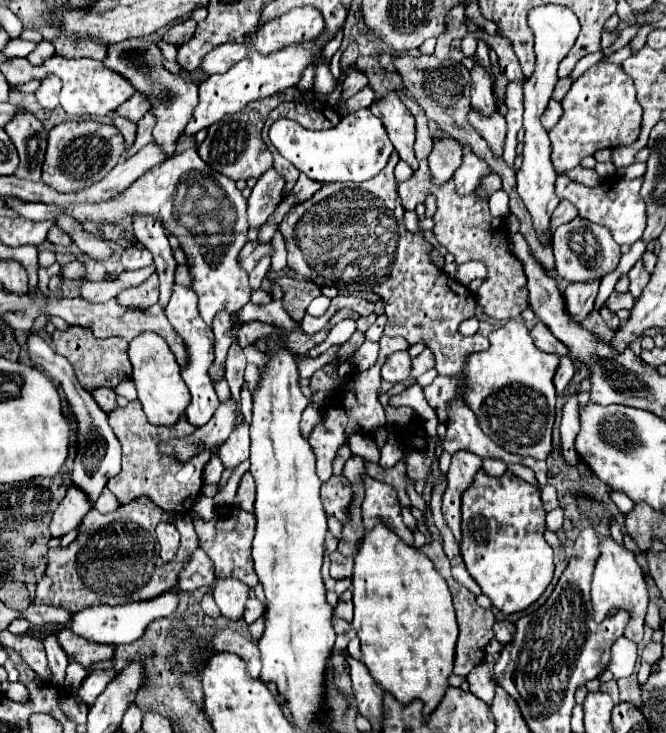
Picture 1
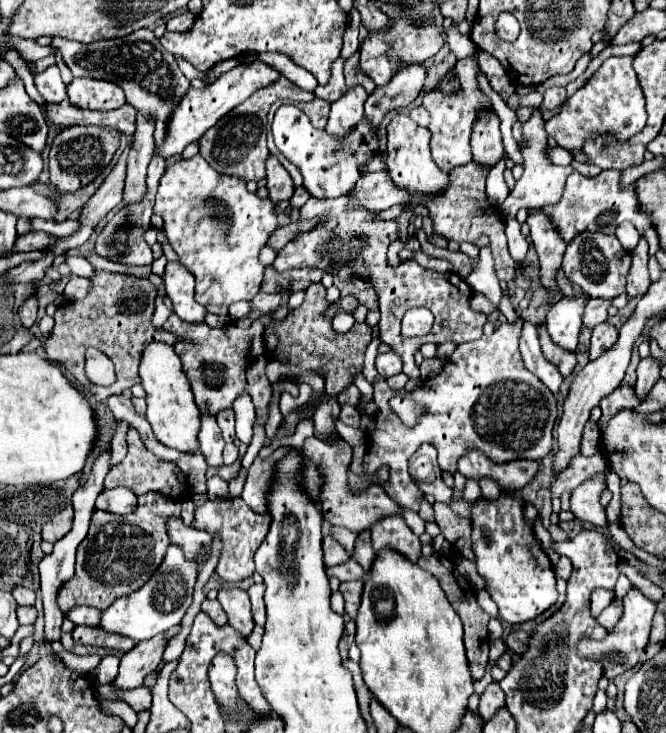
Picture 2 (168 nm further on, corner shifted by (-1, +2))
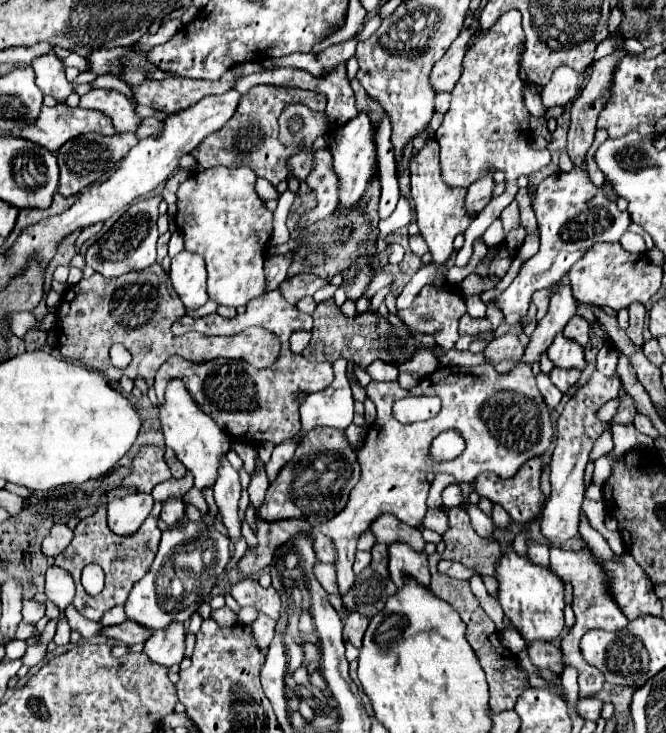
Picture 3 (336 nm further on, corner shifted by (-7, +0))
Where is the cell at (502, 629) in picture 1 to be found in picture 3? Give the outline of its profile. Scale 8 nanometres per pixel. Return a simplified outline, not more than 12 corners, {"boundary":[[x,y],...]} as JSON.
{"boundary":[[530,642],[534,666],[562,674],[564,660],[558,646]]}

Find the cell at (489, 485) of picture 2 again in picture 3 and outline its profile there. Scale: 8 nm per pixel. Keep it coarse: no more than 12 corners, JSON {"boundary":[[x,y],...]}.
{"boundary":[[494,504],[492,520],[496,528],[508,528],[510,518],[502,506]]}

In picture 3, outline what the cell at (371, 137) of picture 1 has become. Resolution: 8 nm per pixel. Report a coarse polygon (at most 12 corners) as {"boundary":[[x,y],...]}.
{"boundary":[[328,148],[316,152],[306,178],[318,204],[304,214],[306,228],[330,216],[338,202],[338,182]]}

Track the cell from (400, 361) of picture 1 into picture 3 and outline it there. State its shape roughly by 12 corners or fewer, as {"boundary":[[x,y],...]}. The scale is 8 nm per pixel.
{"boundary":[[372,362],[366,372],[372,380],[392,382],[398,368],[386,362]]}

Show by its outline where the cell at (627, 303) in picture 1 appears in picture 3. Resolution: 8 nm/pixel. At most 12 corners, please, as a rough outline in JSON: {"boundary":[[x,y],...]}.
{"boundary":[[580,316],[568,320],[564,338],[586,346],[590,324]]}

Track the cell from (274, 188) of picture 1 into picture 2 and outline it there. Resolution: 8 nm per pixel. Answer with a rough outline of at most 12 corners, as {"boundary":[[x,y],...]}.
{"boundary":[[276,156],[266,160],[268,200],[290,200],[292,178]]}

